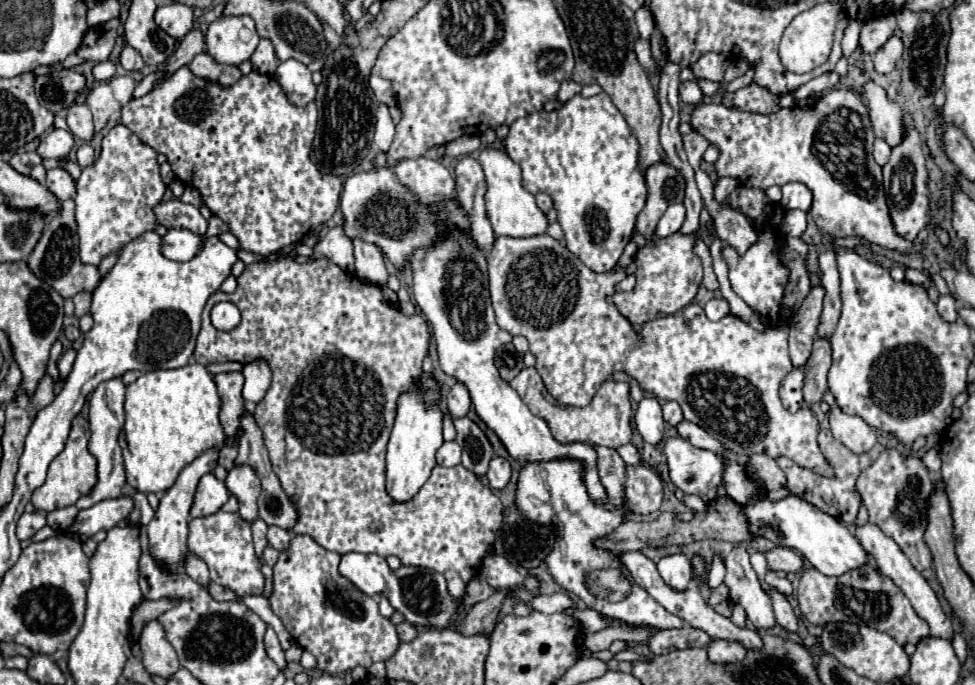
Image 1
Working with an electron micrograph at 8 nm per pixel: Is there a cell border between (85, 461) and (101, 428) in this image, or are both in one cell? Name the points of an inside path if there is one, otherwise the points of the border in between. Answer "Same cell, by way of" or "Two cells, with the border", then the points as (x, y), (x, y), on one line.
Two cells, with the border (75, 505), (82, 497), (92, 493), (98, 484), (98, 460), (88, 449), (91, 437), (88, 418)

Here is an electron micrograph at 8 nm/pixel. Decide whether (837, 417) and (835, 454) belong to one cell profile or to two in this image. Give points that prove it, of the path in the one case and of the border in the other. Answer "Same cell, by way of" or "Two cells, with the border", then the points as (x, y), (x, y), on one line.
Two cells, with the border (827, 426), (830, 428), (832, 435), (834, 435), (834, 439), (845, 445), (849, 452), (852, 452), (854, 455), (865, 456)

